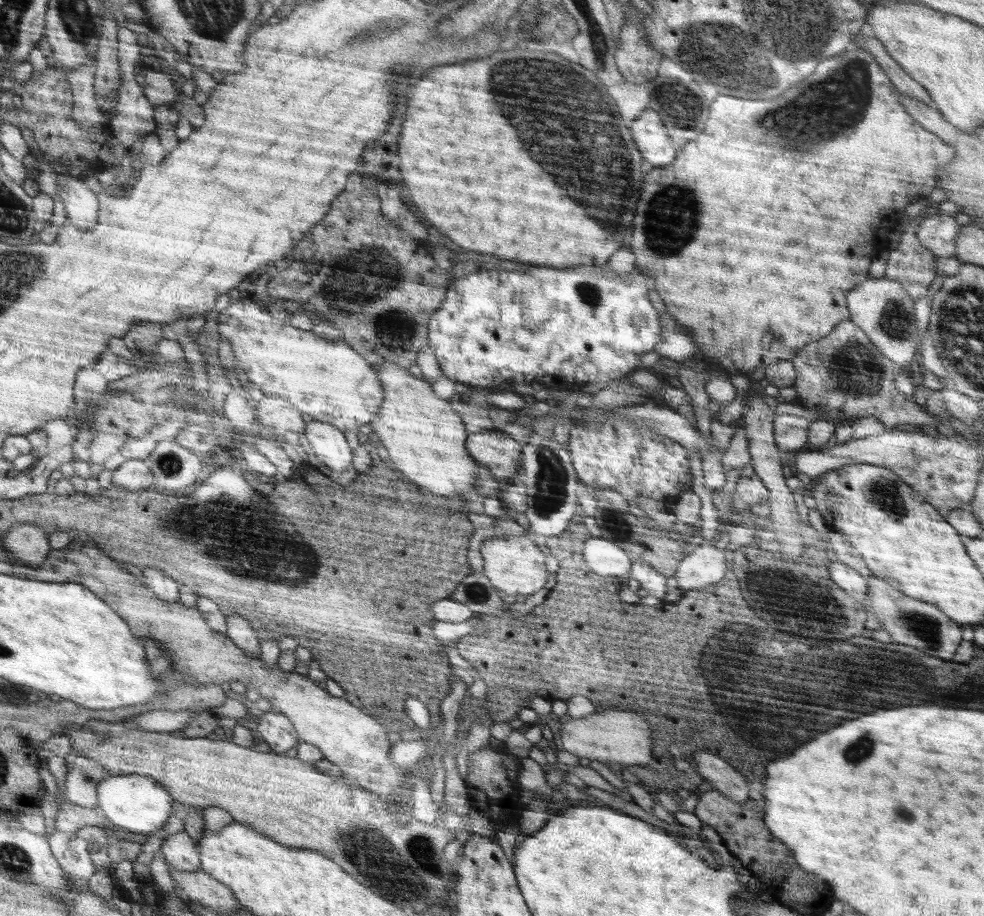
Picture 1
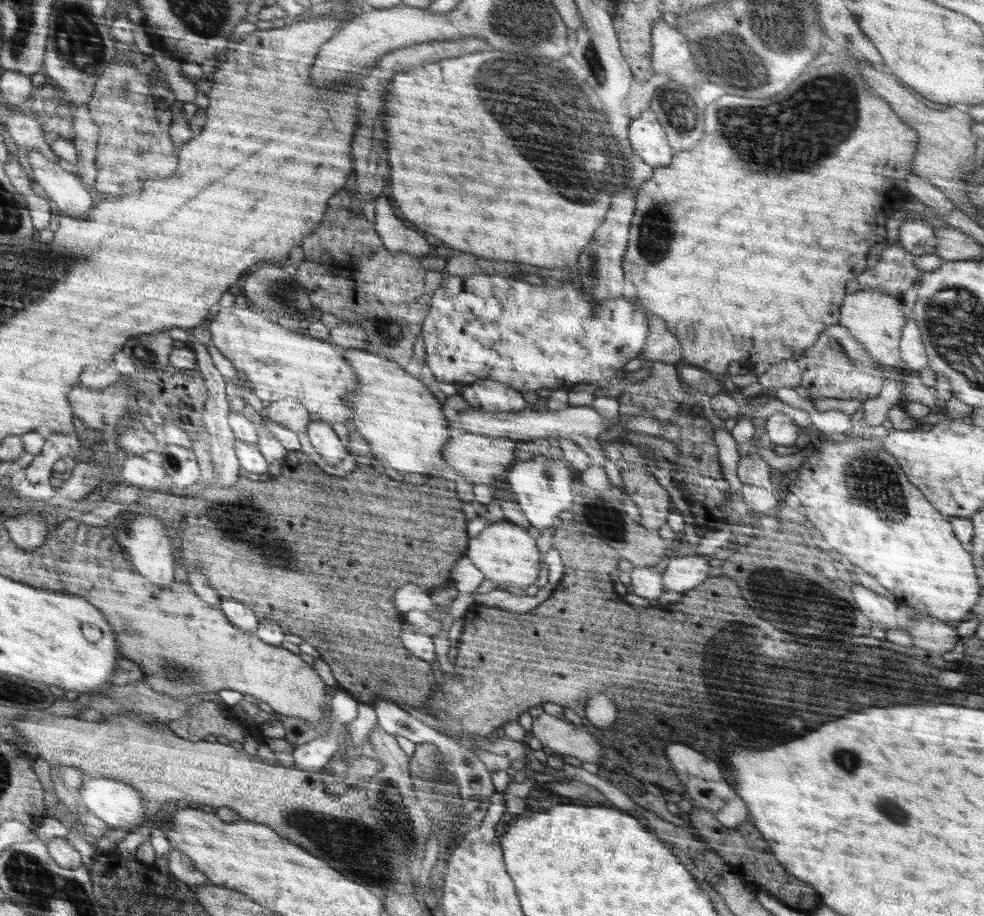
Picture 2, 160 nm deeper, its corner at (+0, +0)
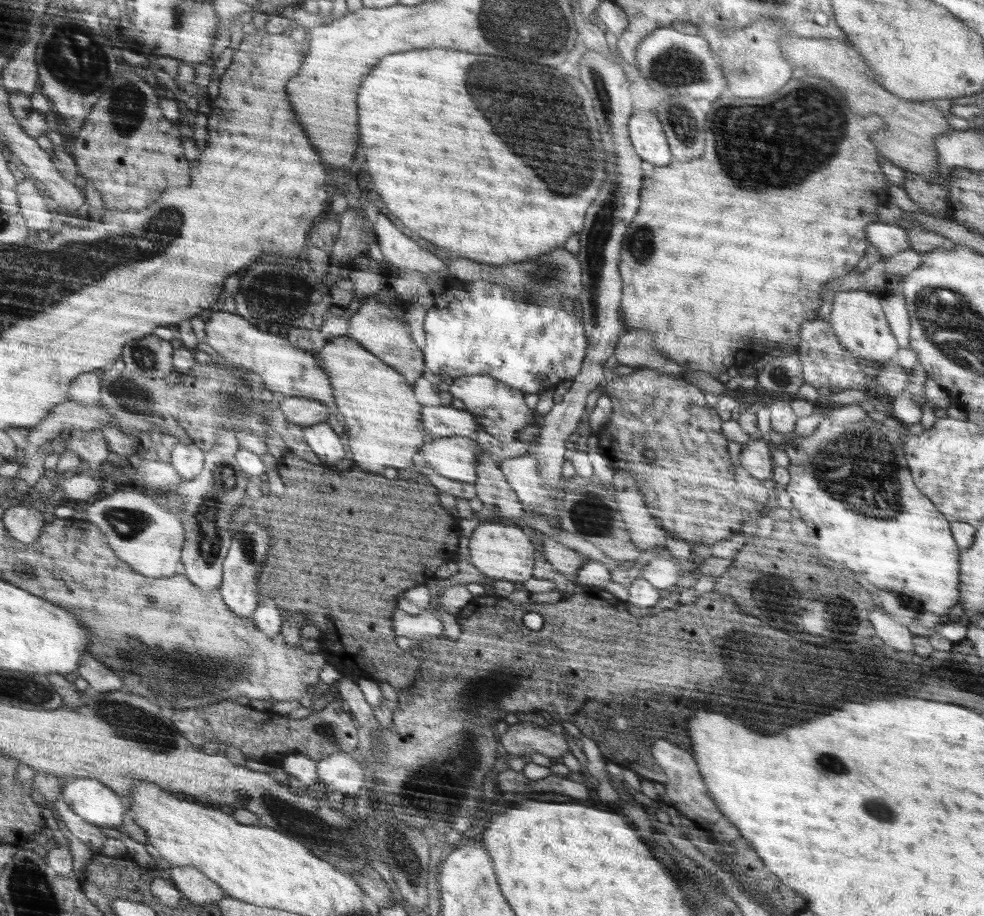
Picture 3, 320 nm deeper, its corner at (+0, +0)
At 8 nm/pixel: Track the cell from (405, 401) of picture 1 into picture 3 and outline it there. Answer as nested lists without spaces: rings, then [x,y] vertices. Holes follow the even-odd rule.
[[[346,335],[331,338],[318,352],[314,352],[314,358],[328,375],[337,412],[340,412],[346,421],[355,466],[366,468],[369,472],[382,472],[386,468],[384,476],[387,479],[399,480],[398,469],[413,466],[412,456],[420,452],[420,448],[428,441],[426,432],[416,426],[420,424],[420,404],[416,402],[412,388],[406,384],[405,375],[396,368],[386,366],[385,361]]]

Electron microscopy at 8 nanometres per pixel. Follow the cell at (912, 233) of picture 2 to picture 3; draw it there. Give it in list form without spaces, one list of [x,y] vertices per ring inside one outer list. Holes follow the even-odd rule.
[[[895,221],[870,223],[866,228],[865,238],[869,244],[877,248],[882,257],[896,255],[898,251],[910,250],[908,230],[896,225]]]

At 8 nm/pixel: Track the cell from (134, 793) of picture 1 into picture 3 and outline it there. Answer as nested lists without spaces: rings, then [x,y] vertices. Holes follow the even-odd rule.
[[[72,778],[62,787],[61,797],[86,822],[116,828],[127,821],[124,799],[98,779]]]

